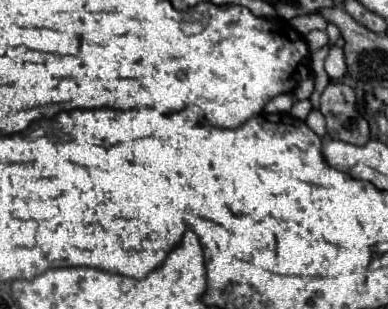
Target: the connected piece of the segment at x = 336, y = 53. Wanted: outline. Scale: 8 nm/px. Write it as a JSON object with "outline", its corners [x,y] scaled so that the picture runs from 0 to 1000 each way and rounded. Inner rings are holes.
{"outline":[[[874,149],[848,155],[848,175],[838,188],[838,233],[848,239],[853,259],[889,246],[894,207],[889,207],[889,181],[884,181],[884,155],[874,155]]]}

